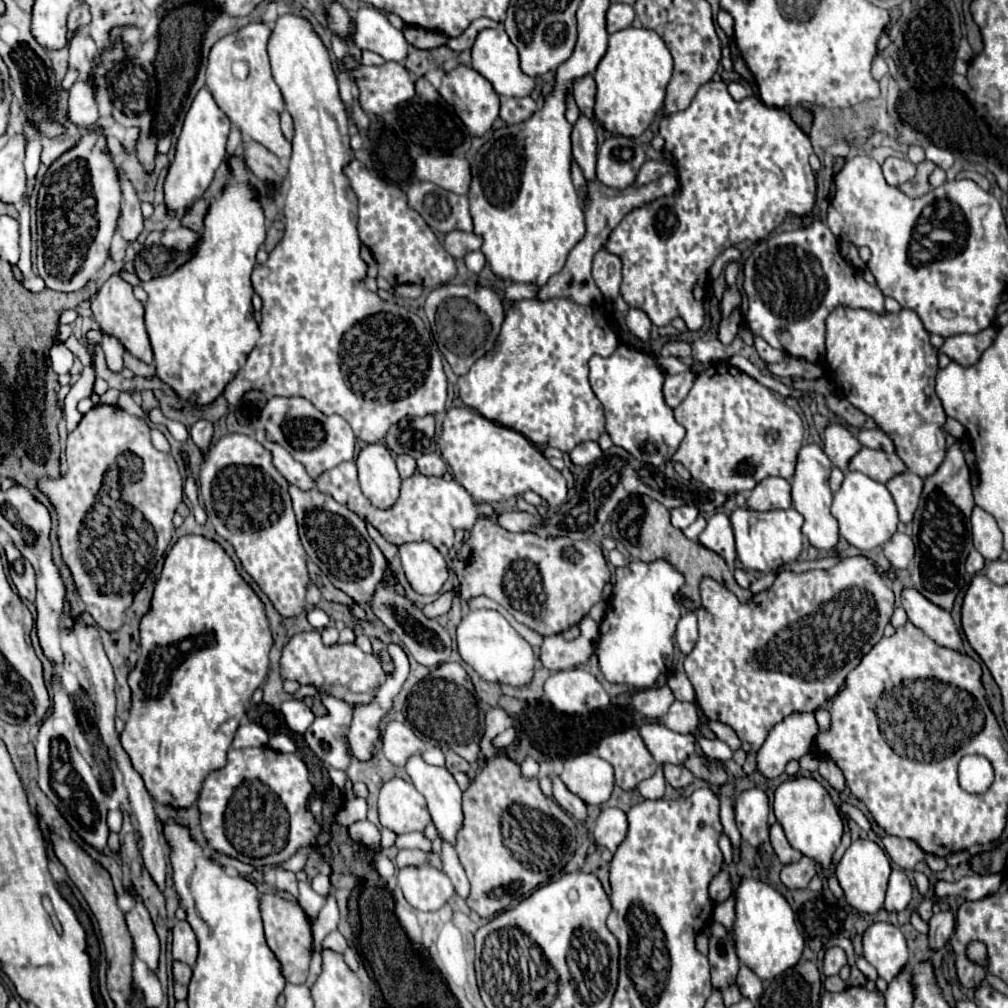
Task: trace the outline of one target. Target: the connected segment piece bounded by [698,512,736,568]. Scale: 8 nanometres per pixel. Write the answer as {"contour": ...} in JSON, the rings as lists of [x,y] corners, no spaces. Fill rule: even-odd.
{"contour":[[[716,512],[712,518],[708,518],[704,532],[698,536],[698,542],[704,548],[722,556],[726,560],[726,564],[732,568],[732,564],[736,560],[736,550],[732,544],[732,526],[730,526],[730,520],[726,514]]]}

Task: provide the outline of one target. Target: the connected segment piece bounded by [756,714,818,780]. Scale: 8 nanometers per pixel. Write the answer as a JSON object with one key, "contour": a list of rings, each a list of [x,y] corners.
{"contour":[[[814,714],[788,716],[776,724],[766,742],[756,754],[756,770],[768,778],[778,778],[790,760],[800,760],[808,754],[812,738],[818,734]]]}

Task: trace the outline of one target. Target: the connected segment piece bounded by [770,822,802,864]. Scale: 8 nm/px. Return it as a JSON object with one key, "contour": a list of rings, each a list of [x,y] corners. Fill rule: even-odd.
{"contour":[[[778,822],[770,826],[770,842],[772,842],[772,848],[774,848],[774,852],[776,852],[776,856],[780,858],[782,864],[792,864],[792,862],[802,858],[802,854],[788,844],[788,840],[784,836],[784,830]]]}

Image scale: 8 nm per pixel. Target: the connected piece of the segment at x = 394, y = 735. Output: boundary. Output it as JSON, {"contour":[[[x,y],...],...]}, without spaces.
{"contour":[[[388,722],[386,730],[382,732],[382,750],[392,764],[404,766],[412,752],[422,752],[422,742],[408,724]]]}

